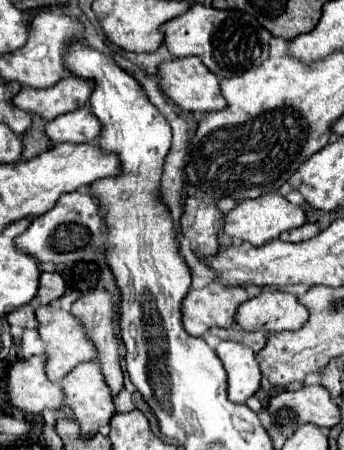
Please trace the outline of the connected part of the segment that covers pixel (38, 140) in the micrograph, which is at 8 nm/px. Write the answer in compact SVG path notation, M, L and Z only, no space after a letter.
M32 115L32 127L22 135L22 145L24 145L24 151L22 151L22 159L28 161L44 151L48 151L52 147L50 139L44 135L44 121L42 117L38 115Z

